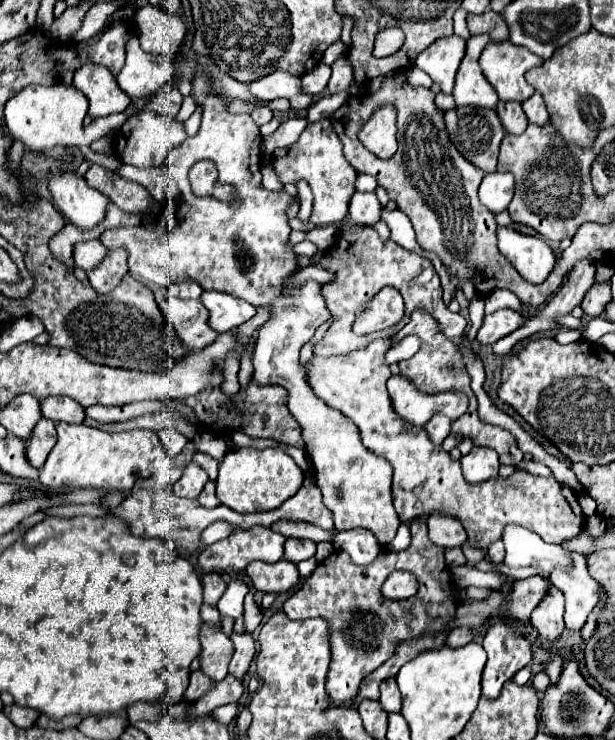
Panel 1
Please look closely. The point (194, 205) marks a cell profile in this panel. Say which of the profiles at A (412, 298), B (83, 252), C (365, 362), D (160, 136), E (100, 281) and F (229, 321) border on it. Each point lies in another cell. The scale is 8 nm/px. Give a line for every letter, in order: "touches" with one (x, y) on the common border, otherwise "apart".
A: touches (325, 302)
B: touches (103, 244)
C: touches (359, 437)
D: touches (174, 148)
E: touches (127, 254)
F: touches (233, 295)

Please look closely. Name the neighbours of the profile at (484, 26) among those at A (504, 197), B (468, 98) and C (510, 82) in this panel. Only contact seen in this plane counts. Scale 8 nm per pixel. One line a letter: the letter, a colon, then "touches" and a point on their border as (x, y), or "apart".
A: apart
B: touches (483, 33)
C: touches (500, 41)

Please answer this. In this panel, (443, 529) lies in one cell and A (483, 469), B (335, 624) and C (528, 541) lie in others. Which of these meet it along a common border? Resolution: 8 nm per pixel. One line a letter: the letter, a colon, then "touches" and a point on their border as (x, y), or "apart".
A: apart
B: touches (429, 536)
C: apart

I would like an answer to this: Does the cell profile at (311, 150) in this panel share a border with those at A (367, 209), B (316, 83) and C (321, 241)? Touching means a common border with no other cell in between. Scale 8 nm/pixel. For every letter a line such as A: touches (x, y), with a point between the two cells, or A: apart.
A: touches (348, 205)
B: apart
C: touches (327, 225)

